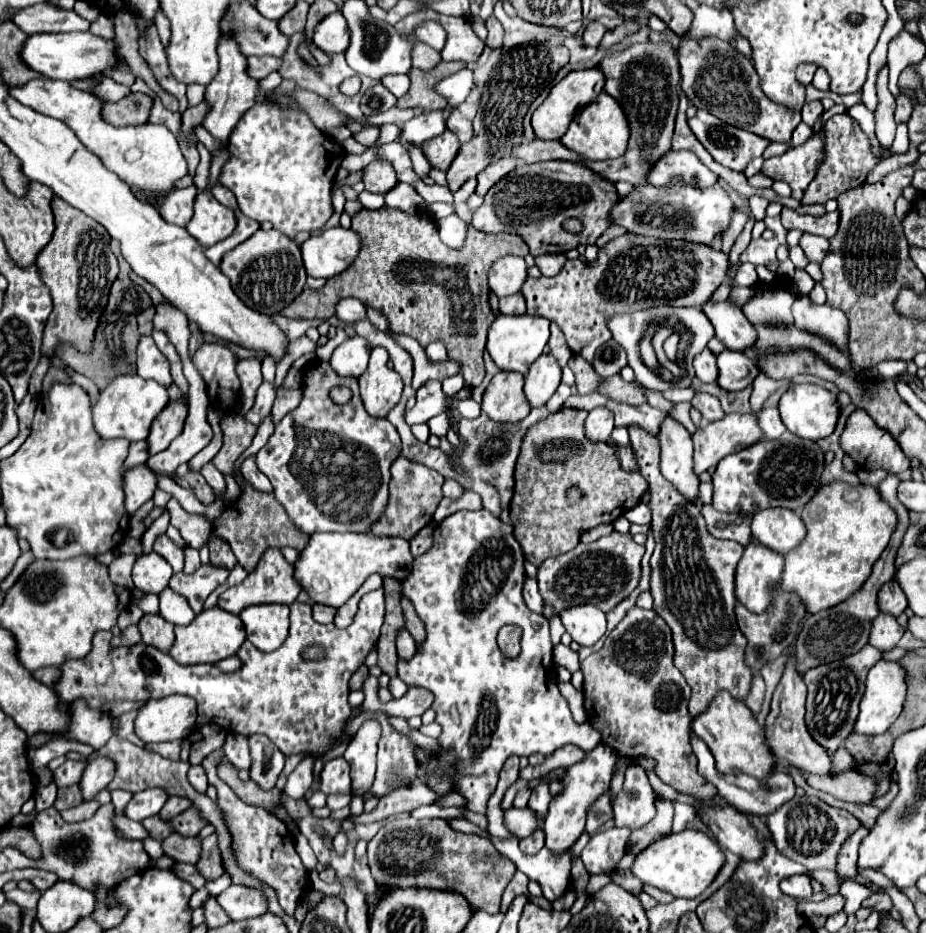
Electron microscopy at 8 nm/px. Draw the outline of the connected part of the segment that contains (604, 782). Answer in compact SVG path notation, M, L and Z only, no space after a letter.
M601 742L595 749L587 753L587 757L583 761L579 761L567 769L565 777L561 779L563 793L559 793L559 795L555 795L555 799L551 799L547 817L543 821L543 831L547 837L545 845L553 853L567 851L575 841L565 841L565 839L577 839L583 833L587 811L591 809L591 803L595 803L595 799L599 799L603 793L609 791L609 783L611 783L611 775L613 775L615 765L615 752Z

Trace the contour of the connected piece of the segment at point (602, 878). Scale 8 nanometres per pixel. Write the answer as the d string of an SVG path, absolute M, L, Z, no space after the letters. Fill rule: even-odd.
M609 874L591 875L587 883L587 893L593 895L593 893L597 893L599 889L603 889L603 887L609 885L609 883L611 883L611 877Z

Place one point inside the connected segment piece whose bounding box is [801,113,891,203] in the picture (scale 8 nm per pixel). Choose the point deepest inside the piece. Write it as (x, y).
(848, 158)

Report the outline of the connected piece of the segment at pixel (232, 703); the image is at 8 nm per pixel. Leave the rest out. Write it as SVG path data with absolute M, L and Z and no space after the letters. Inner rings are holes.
M383 589L371 591L361 597L359 611L351 623L351 627L337 629L335 625L327 623L321 625L313 621L311 617L311 605L307 603L293 603L291 605L291 629L285 643L271 653L261 653L257 647L253 647L249 641L243 643L243 649L237 651L237 657L241 659L241 667L233 673L223 673L215 669L213 665L179 665L171 659L169 653L159 651L157 647L147 647L145 643L137 643L135 647L111 647L109 631L97 631L93 639L93 649L87 657L77 661L67 661L59 667L61 677L51 685L55 689L55 695L71 703L75 699L87 701L91 709L101 709L103 703L111 701L149 701L149 699L161 699L173 693L189 695L197 701L199 711L199 725L201 723L215 723L223 729L241 733L241 735L253 735L263 733L267 735L285 755L305 753L311 751L317 757L323 757L329 749L333 749L341 741L341 731L345 727L345 721L351 713L351 707L347 703L349 695L349 677L353 671L365 661L369 649L373 647L375 639L379 637L379 629L383 625ZM307 647L323 647L323 659L309 661L303 659L303 651Z

